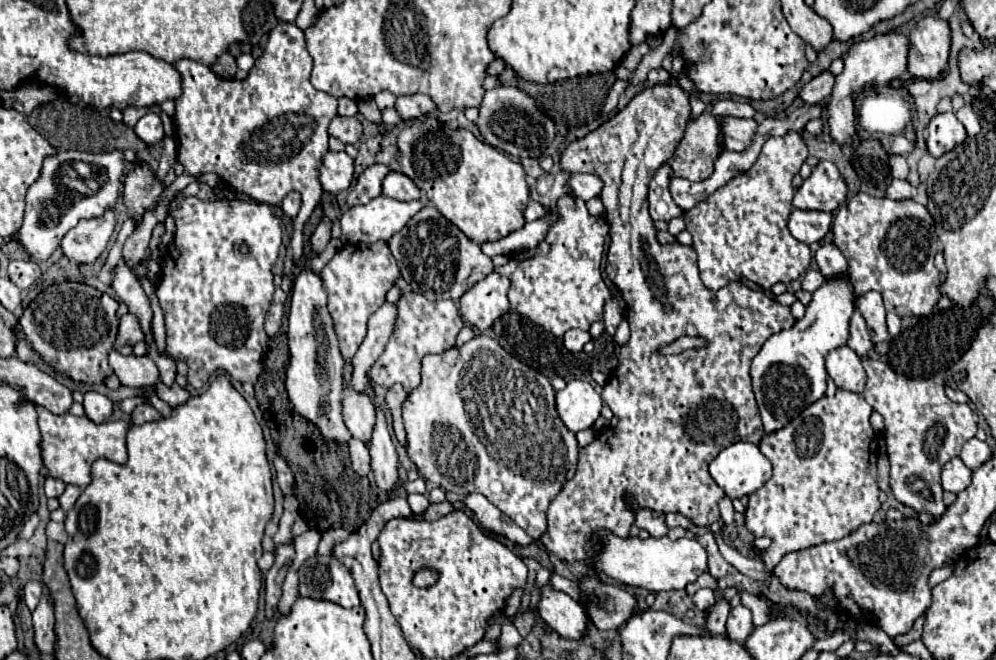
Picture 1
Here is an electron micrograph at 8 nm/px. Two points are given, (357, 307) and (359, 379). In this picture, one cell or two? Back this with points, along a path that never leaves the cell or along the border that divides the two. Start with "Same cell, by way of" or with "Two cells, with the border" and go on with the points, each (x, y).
Two cells, with the border (348, 382), (352, 373), (352, 356), (358, 351), (360, 344), (362, 344), (366, 337), (368, 320), (385, 302)

